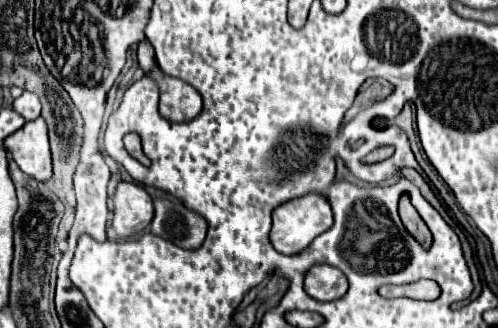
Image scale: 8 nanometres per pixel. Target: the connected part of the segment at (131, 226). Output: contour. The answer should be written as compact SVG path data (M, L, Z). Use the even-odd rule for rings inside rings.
M120 181L114 193L112 227L120 237L132 237L144 231L154 217L152 197L136 183Z

